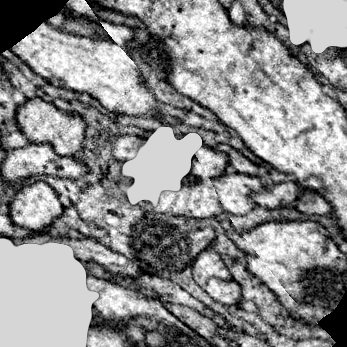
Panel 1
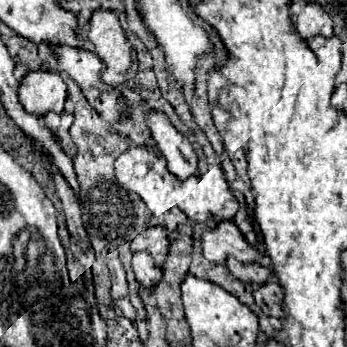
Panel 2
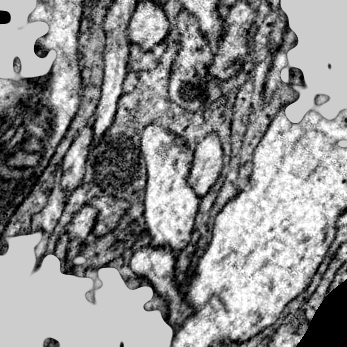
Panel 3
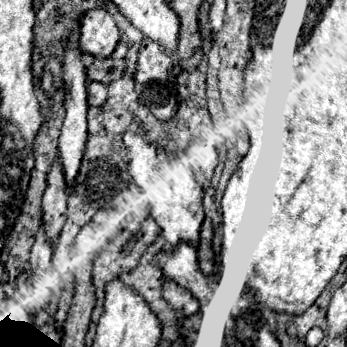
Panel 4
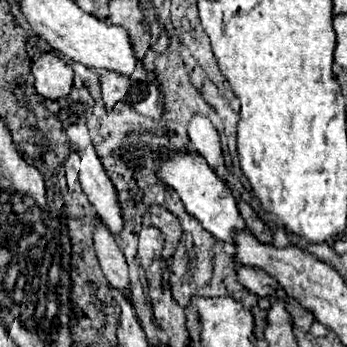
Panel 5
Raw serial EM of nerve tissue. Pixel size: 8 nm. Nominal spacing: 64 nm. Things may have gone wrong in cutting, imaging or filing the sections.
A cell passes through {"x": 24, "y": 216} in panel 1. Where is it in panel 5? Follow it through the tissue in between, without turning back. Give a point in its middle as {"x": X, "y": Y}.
{"x": 53, "y": 79}

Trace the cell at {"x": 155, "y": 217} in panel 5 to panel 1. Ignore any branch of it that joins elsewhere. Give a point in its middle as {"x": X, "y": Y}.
{"x": 206, "y": 265}

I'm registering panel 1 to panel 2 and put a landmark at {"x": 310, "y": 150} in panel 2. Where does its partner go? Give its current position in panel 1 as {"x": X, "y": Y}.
{"x": 249, "y": 65}

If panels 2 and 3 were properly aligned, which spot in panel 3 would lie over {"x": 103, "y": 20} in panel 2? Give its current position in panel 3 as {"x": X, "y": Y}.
{"x": 234, "y": 13}

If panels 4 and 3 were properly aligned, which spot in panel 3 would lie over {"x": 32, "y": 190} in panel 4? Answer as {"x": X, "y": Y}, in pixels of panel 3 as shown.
{"x": 52, "y": 159}

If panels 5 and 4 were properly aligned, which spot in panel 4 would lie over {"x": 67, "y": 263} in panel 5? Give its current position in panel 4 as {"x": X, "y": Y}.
{"x": 10, "y": 211}

